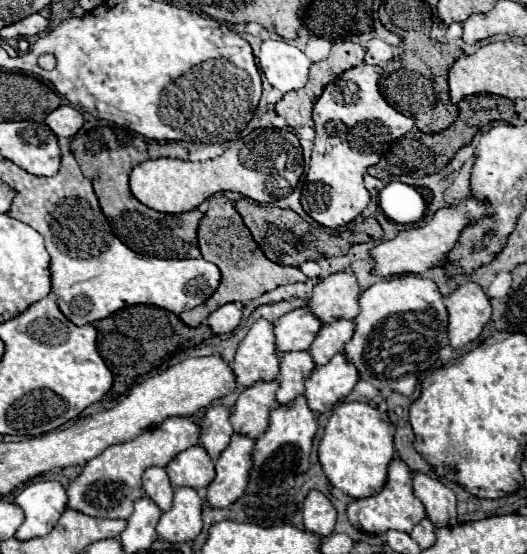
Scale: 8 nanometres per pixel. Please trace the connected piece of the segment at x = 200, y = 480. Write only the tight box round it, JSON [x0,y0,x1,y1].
[166,444,216,490]

